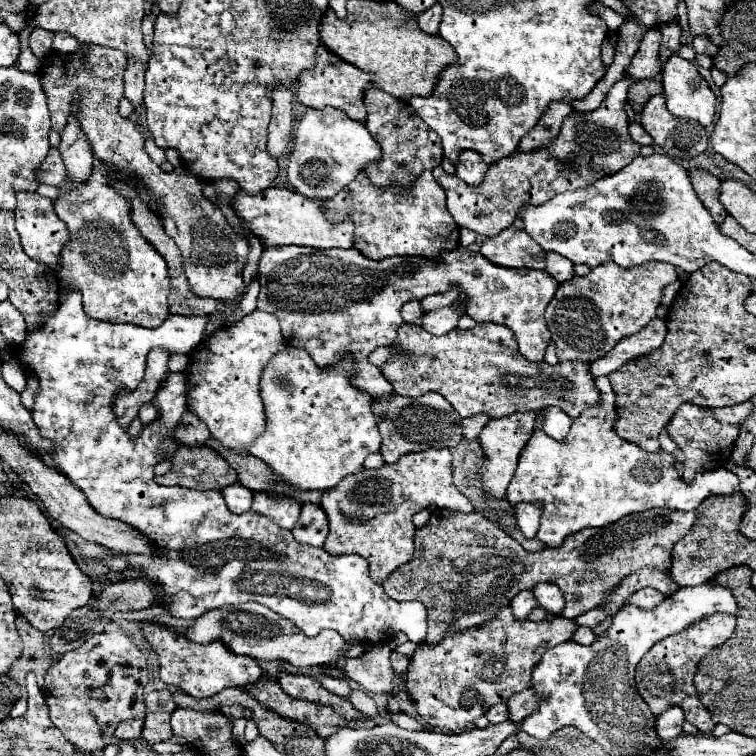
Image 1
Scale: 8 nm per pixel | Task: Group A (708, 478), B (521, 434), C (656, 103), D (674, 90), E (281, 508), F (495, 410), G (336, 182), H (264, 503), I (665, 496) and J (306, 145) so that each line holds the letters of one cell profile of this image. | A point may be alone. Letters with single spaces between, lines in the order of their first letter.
A I
B
C
D
E H
F
G J

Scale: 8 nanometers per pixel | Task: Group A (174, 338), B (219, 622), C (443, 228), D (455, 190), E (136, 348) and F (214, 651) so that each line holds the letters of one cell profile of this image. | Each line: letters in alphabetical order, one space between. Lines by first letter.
A E
B
C
D
F

